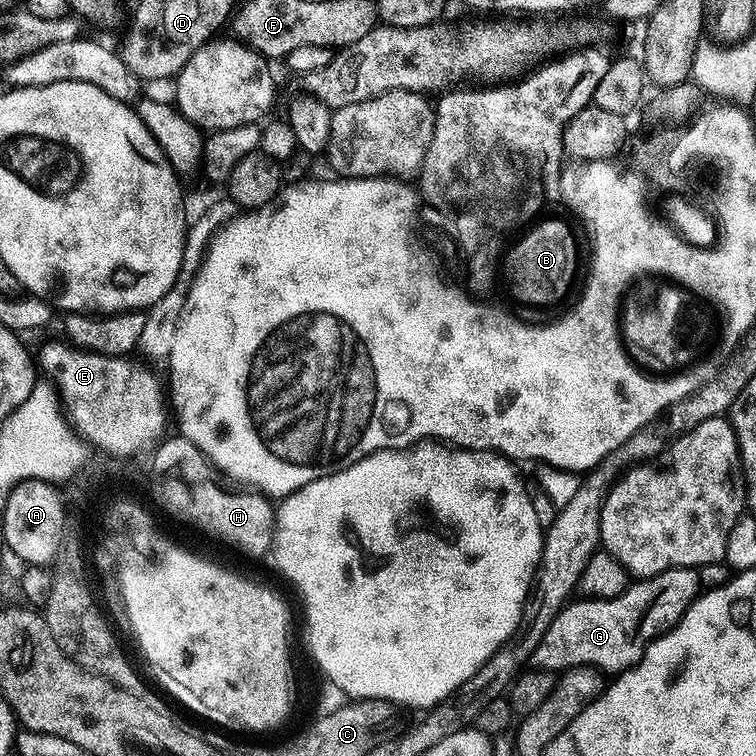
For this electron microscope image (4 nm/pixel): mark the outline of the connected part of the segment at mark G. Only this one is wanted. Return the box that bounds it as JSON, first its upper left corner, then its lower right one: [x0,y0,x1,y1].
[531,568,700,674]

